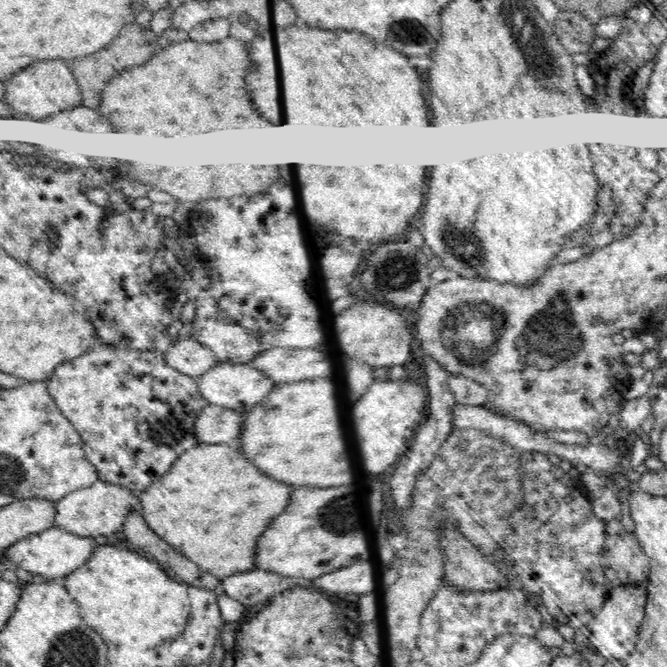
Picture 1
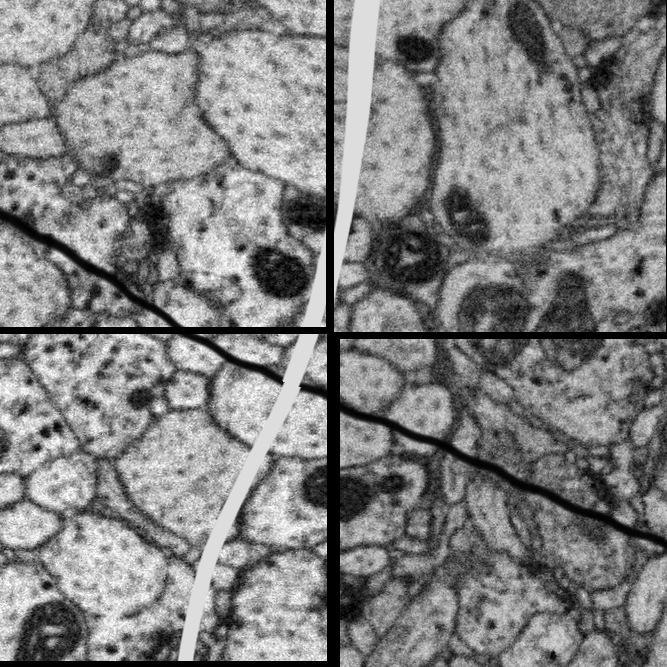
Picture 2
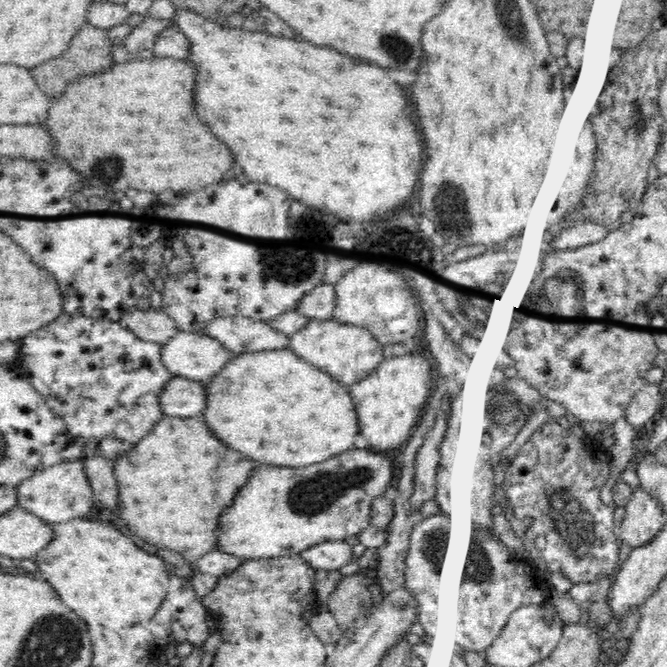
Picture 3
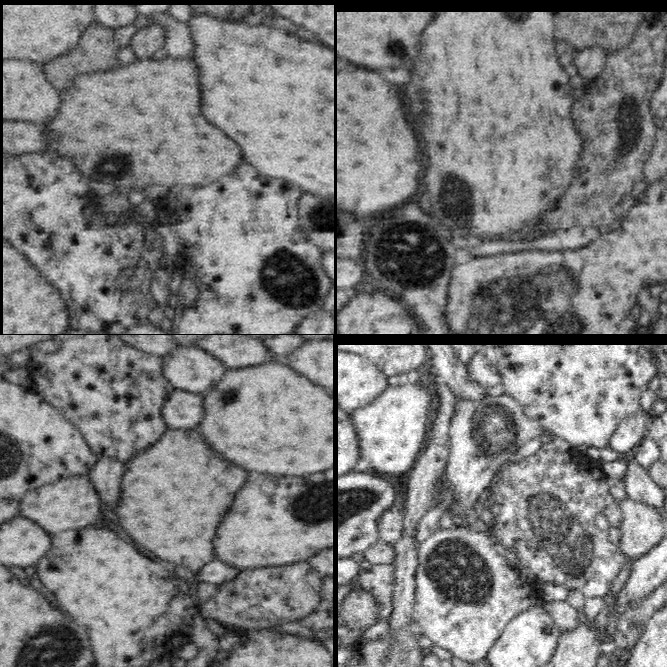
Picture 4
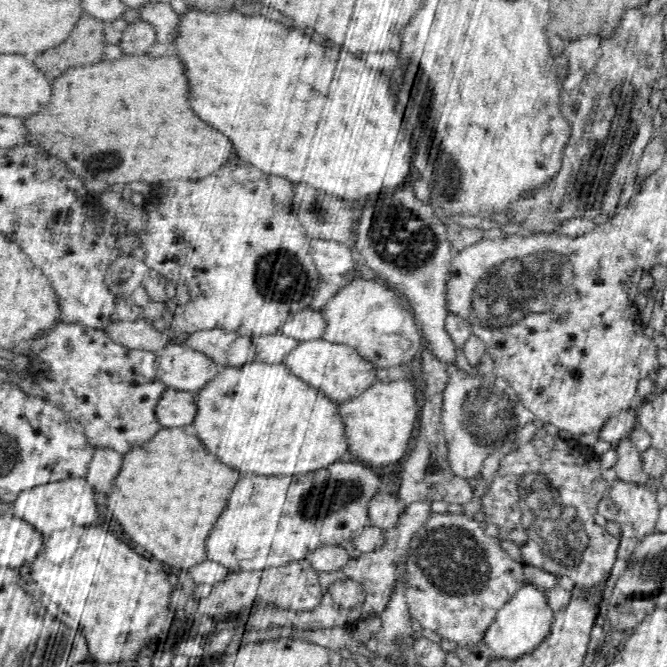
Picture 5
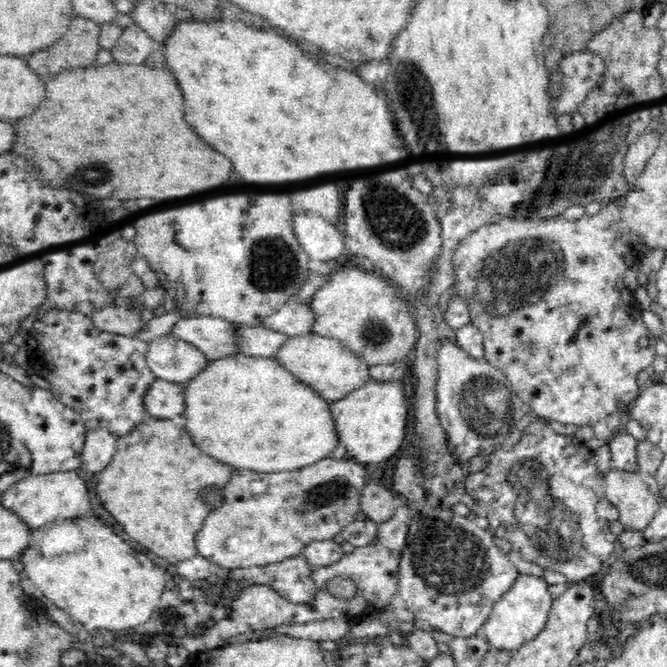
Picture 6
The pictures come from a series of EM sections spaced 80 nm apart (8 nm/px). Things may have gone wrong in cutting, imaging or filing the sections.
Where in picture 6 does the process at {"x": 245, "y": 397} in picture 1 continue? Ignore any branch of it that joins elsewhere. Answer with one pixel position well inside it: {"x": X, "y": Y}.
{"x": 170, "y": 358}

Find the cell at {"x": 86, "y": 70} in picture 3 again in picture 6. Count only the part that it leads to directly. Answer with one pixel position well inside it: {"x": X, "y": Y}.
{"x": 78, "y": 50}

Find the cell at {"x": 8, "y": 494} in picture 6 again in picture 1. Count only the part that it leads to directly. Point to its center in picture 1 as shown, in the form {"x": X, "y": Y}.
{"x": 97, "y": 511}

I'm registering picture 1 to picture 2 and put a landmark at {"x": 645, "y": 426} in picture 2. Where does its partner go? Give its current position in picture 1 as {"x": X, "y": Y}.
{"x": 625, "y": 420}

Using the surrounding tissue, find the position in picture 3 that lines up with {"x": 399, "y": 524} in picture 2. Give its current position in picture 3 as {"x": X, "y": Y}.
{"x": 367, "y": 519}

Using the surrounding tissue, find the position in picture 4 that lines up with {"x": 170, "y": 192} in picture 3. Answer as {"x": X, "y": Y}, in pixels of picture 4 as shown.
{"x": 187, "y": 188}

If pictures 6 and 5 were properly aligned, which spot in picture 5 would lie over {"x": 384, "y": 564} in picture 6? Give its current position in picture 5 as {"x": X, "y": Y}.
{"x": 385, "y": 567}

